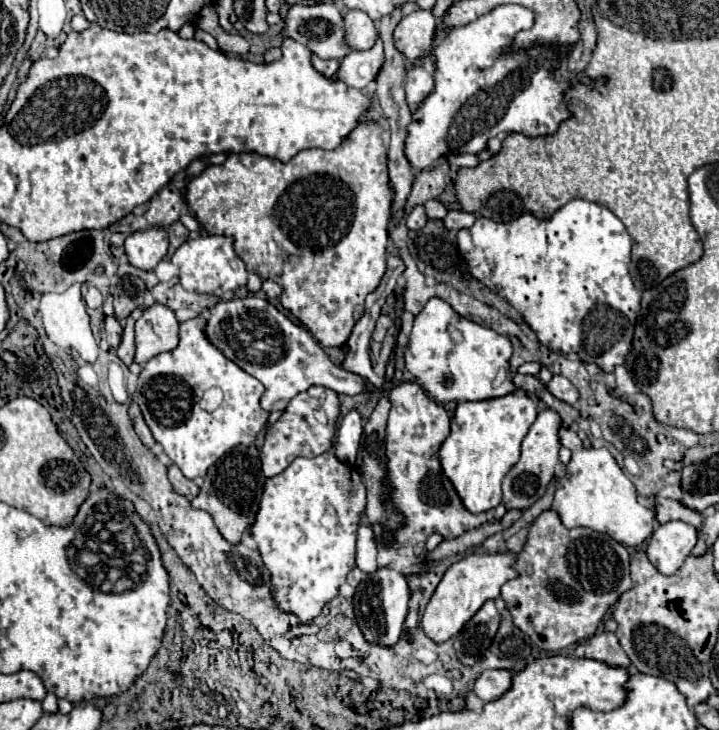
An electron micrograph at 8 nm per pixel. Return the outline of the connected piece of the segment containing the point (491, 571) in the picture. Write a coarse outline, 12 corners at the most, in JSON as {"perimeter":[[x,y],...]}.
{"perimeter":[[511,551],[471,553],[451,565],[423,617],[447,641],[505,581]]}

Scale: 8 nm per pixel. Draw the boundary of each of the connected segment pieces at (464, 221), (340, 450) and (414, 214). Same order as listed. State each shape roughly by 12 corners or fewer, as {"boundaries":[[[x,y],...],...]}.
{"boundaries":[[[449,211],[443,219],[447,229],[471,227],[475,215],[465,211]],[[349,411],[339,423],[333,453],[355,465],[361,415]],[[423,205],[415,207],[407,217],[407,227],[413,231],[425,227],[427,213]]]}

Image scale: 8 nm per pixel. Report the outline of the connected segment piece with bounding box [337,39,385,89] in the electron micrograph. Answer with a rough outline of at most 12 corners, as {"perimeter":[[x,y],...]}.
{"perimeter":[[383,43],[353,51],[337,77],[365,89],[385,63]]}

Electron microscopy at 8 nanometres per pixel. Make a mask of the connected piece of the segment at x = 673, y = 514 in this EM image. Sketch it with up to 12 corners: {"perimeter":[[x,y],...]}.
{"perimeter":[[655,497],[657,523],[685,521],[701,531],[701,515]]}

